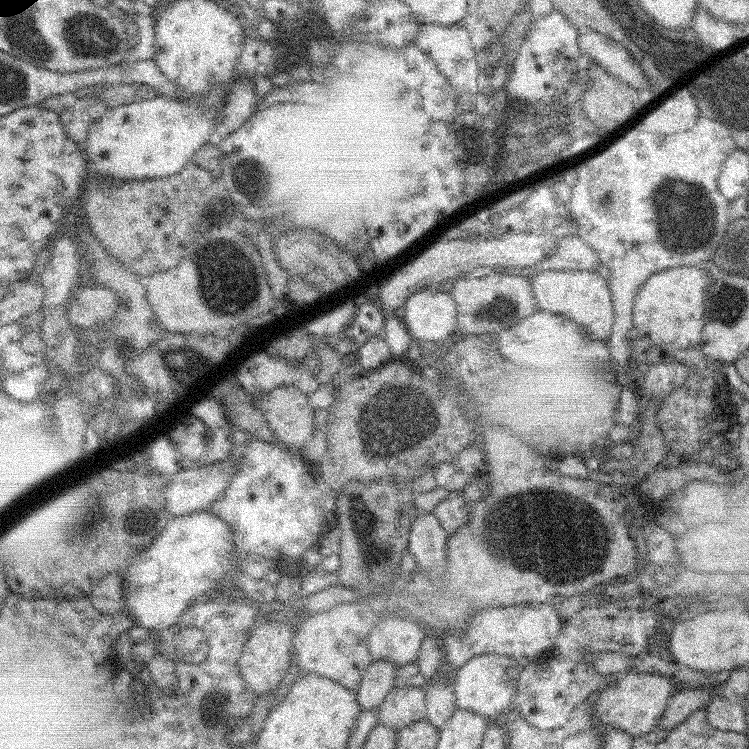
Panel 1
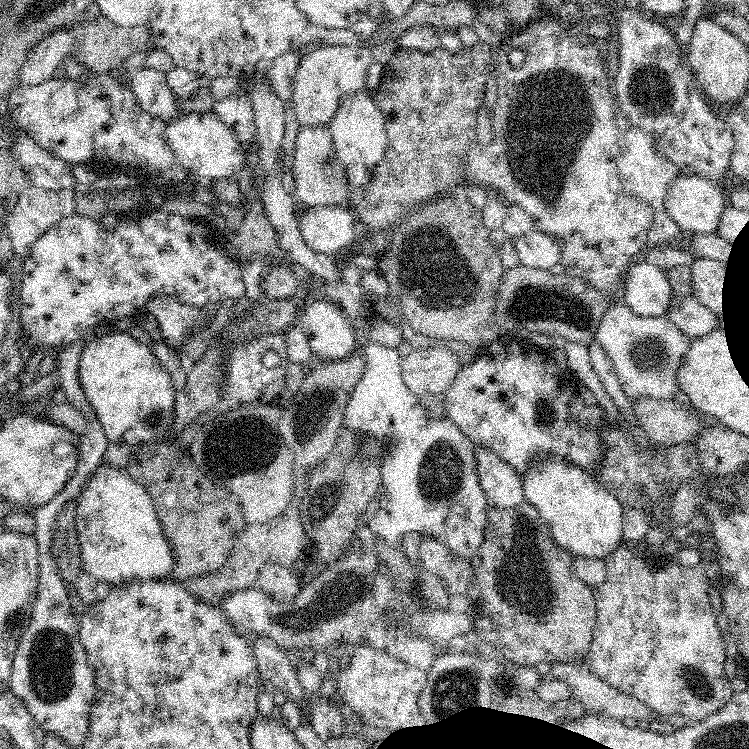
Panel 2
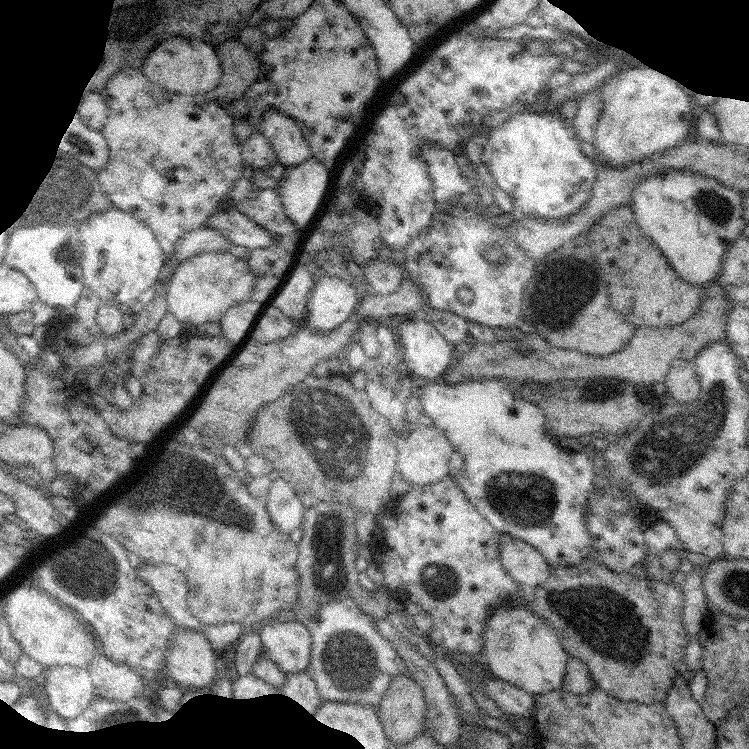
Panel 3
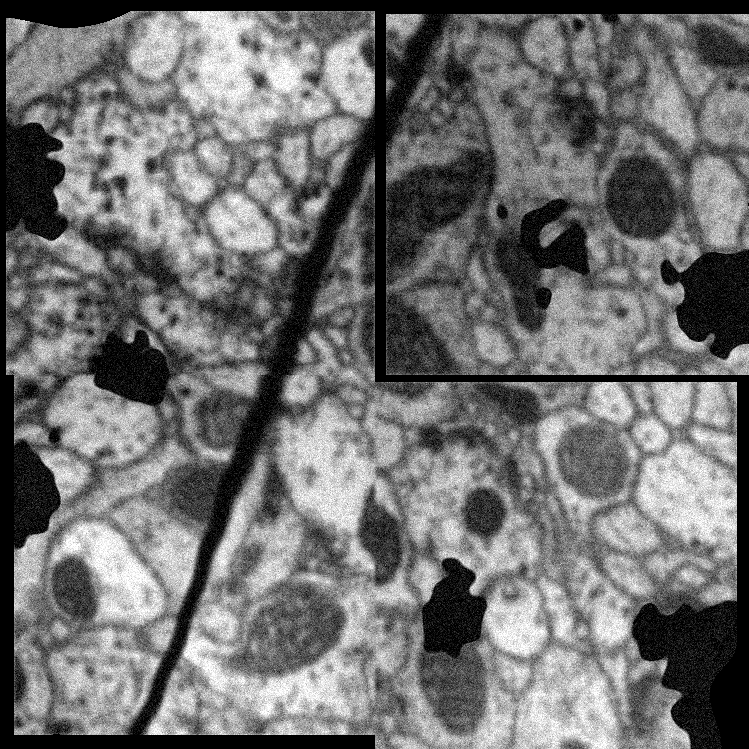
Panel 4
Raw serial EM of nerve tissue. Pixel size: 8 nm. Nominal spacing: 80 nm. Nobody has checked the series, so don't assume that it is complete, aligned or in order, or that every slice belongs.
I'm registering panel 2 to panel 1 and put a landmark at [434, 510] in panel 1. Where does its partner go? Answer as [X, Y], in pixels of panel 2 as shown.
[517, 240]

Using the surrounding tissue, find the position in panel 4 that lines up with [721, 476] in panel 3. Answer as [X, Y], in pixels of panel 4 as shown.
[292, 695]

